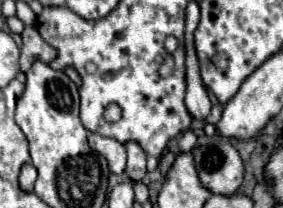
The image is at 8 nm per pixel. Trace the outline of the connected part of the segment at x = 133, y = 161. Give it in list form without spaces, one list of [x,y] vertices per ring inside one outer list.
[[[126,143],[126,151],[128,151],[128,165],[126,165],[126,175],[130,181],[142,181],[142,177],[146,175],[146,155],[140,149],[138,143]]]

